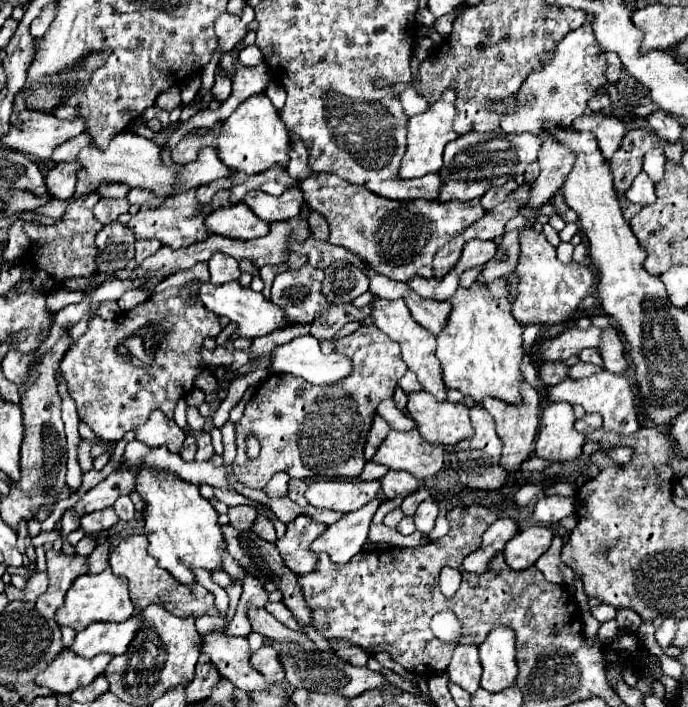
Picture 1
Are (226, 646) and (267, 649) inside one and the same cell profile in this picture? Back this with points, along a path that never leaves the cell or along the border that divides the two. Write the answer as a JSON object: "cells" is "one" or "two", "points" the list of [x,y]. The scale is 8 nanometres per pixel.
{"cells":"two","points":[[251,653],[252,666],[255,666],[256,670],[259,670],[262,674],[264,674],[268,682],[273,682],[275,685]]}

